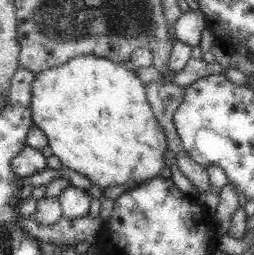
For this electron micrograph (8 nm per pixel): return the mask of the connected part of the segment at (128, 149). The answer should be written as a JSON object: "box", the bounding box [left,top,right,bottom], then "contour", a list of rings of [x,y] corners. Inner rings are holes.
{"box":[32,54,168,190],"contour":[[[93,54],[76,55],[75,58],[71,58],[63,65],[56,65],[55,67],[50,67],[48,70],[39,72],[37,79],[33,81],[32,106],[34,123],[46,133],[52,153],[58,157],[62,165],[84,175],[91,181],[92,185],[98,185],[101,190],[105,187],[131,183],[132,181],[135,181],[135,185],[139,185],[141,182],[159,176],[157,173],[163,167],[163,151],[168,148],[165,147],[165,140],[167,138],[155,116],[151,115],[152,109],[149,109],[150,105],[147,105],[147,102],[145,101],[145,87],[143,87],[143,83],[135,77],[133,71],[127,69],[127,65],[123,67],[123,65],[119,65],[119,62],[97,57]]]}

